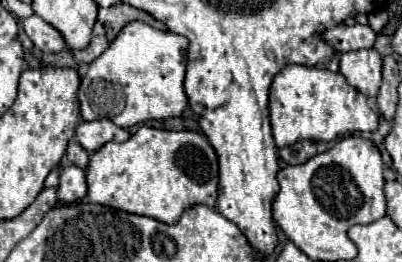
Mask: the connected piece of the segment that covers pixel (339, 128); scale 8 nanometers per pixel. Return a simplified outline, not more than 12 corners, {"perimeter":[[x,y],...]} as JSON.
{"perimeter":[[294,63],[270,85],[278,149],[378,129],[342,73]]}

